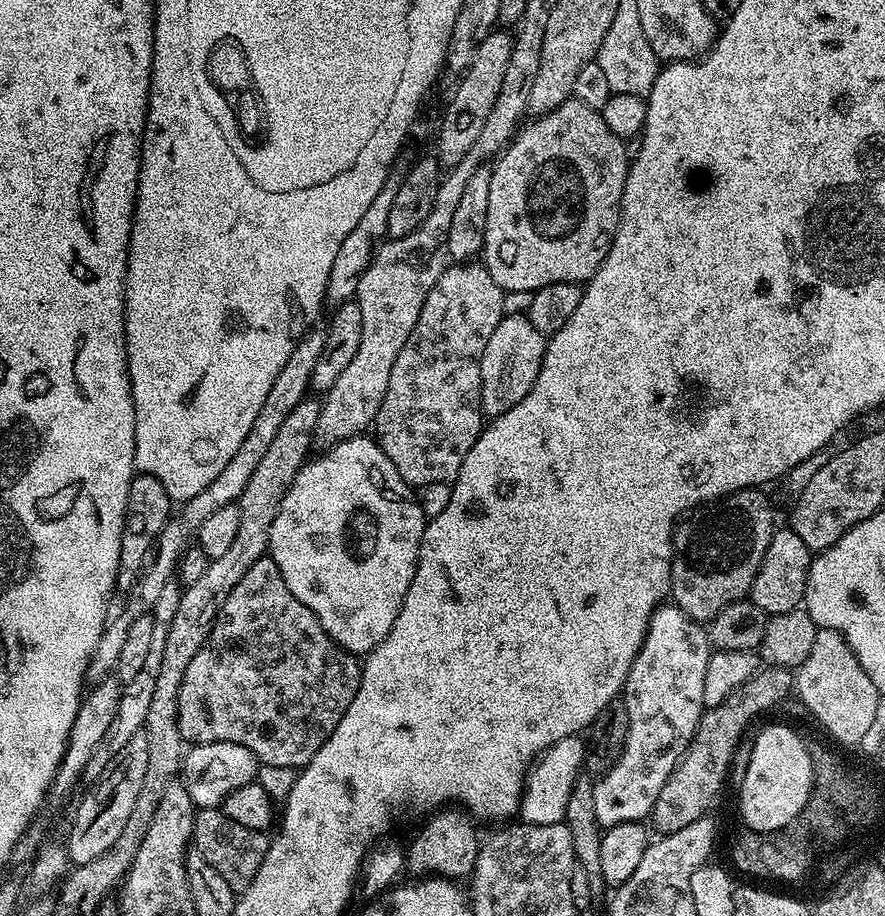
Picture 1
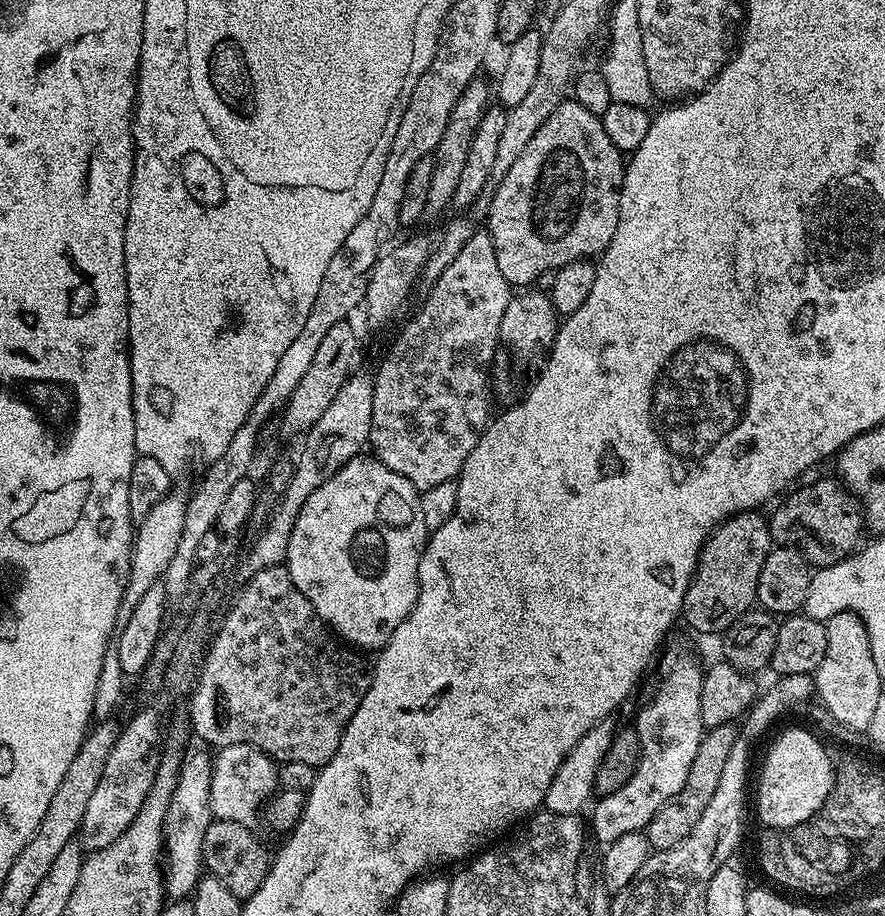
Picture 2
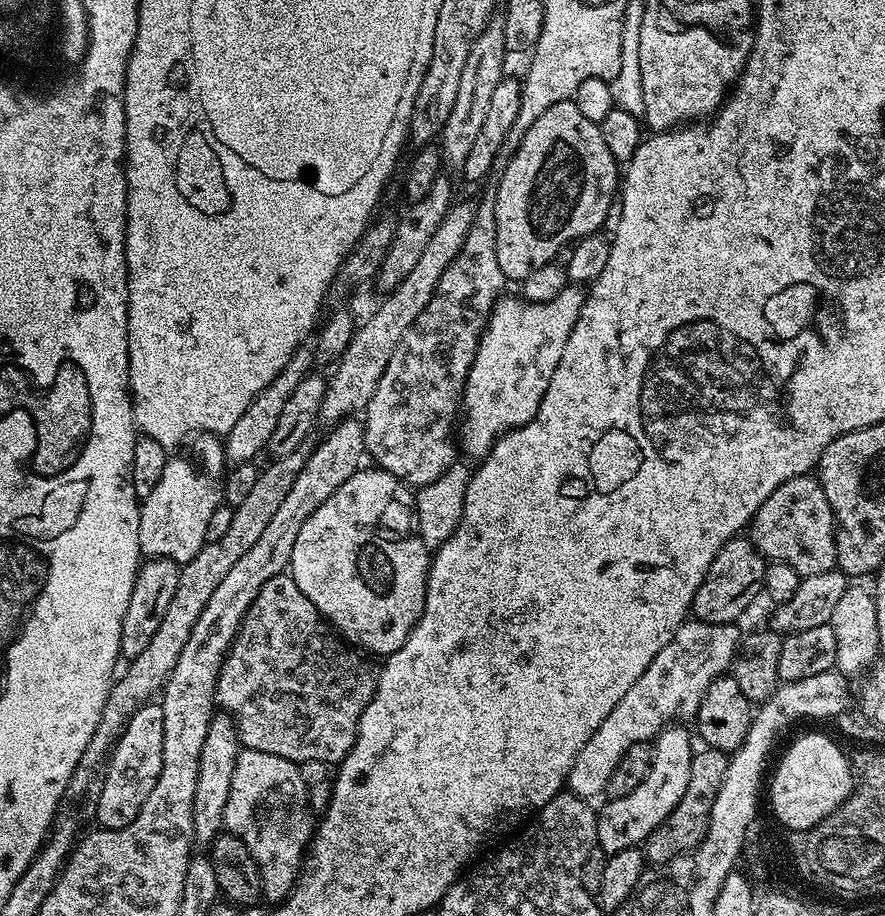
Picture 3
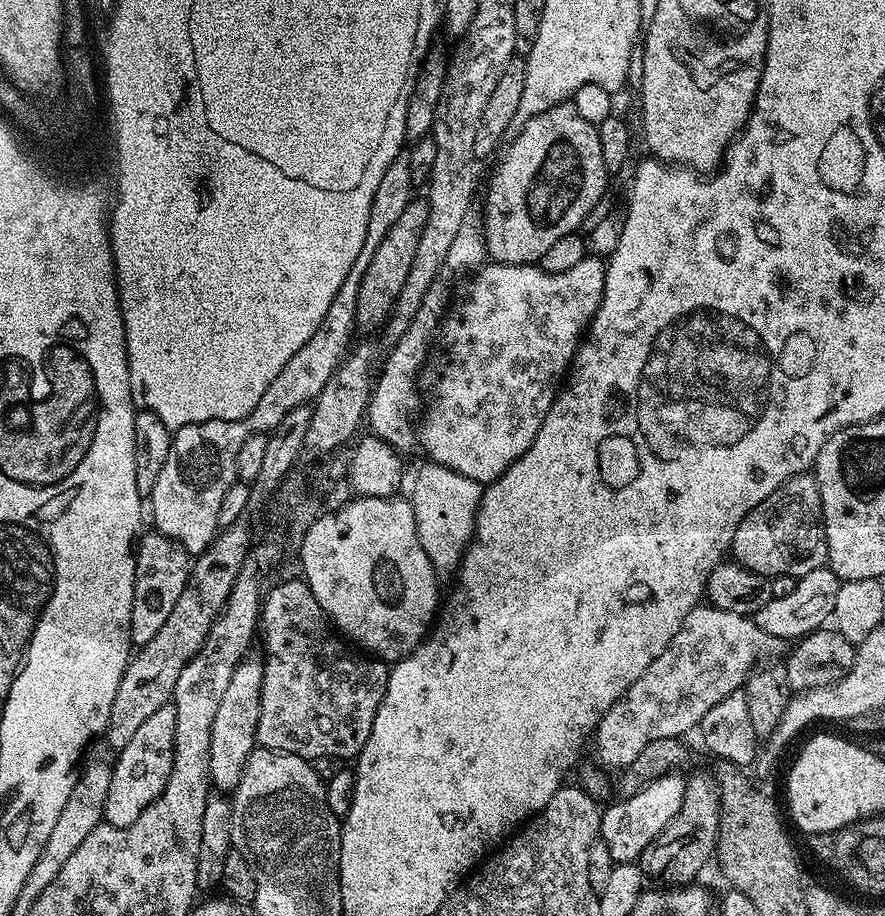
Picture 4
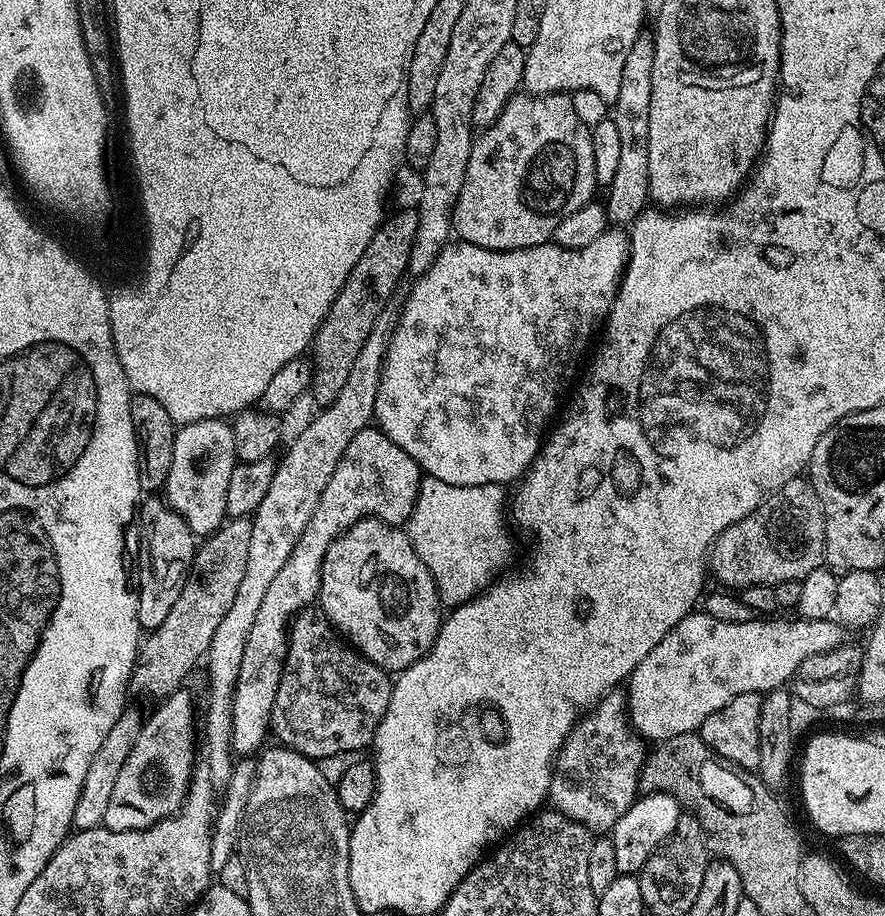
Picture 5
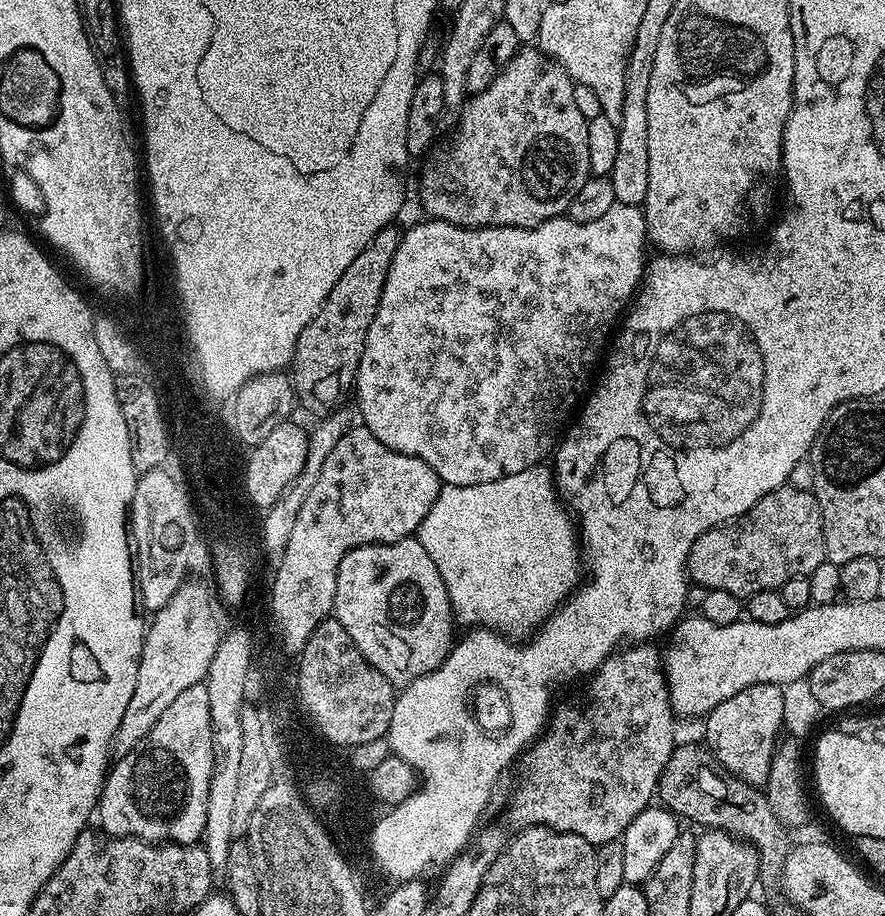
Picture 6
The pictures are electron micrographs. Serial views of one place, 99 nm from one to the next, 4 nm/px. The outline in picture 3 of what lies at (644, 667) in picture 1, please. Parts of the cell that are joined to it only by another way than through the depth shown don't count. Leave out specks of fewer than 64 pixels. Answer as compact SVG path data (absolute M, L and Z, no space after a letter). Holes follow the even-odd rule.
M684 726L664 728L651 741L652 759L648 765L646 778L630 794L622 798L614 798L599 809L596 818L596 842L599 851L611 854L618 850L640 848L648 835L666 822L670 810L682 802L682 794L686 794L686 786L690 783L690 762L694 755L694 747L688 741L688 732Z

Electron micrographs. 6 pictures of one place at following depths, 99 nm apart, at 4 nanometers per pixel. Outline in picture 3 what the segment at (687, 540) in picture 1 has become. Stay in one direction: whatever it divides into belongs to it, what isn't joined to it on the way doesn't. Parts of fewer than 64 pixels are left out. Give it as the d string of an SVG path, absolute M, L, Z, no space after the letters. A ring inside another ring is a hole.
M737 538L726 542L726 546L722 546L722 550L718 550L718 554L714 558L714 562L708 568L706 578L702 582L702 586L698 586L698 594L694 594L694 602L692 603L691 615L695 619L702 622L710 622L711 624L736 624L739 616L755 602L761 599L764 591L764 570L766 560L761 555L759 549L752 544L748 538Z

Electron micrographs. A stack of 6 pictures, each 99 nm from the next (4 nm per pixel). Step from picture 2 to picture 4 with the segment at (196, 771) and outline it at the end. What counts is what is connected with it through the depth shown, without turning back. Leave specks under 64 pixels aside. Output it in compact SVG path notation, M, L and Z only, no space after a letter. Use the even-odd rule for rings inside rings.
M249 655L241 660L234 670L234 678L230 678L230 687L224 691L222 702L218 705L214 726L210 730L210 774L212 775L210 784L217 793L235 792L246 770L246 762L253 748L257 747L256 731L260 725L260 695L263 677L263 659L259 655Z

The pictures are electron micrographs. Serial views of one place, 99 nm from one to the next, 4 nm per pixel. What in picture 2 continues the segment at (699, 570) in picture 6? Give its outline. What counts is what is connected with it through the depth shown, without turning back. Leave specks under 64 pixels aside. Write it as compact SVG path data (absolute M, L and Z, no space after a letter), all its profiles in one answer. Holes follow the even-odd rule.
M822 478L812 484L799 485L793 489L794 492L768 520L773 541L785 547L797 547L804 559L814 568L837 564L840 560L857 551L858 545L861 543L862 509L839 479L830 478Z

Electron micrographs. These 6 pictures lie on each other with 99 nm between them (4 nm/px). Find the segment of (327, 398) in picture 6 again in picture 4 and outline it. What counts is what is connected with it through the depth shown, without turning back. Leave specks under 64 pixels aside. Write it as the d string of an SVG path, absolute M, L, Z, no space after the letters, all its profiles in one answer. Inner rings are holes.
M411 199L394 226L387 231L386 238L379 243L378 250L362 277L361 290L358 292L356 328L360 332L372 332L376 327L377 331L391 316L398 294L406 283L406 274L410 274L410 262L414 262L414 250L418 250L418 240L422 238L427 217L427 199Z

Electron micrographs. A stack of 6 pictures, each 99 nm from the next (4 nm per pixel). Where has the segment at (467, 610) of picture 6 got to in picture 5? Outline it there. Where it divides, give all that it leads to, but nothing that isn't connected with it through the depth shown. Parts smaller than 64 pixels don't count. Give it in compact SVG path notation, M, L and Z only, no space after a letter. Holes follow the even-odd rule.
M433 476L421 479L406 531L418 558L430 570L445 609L454 609L479 596L509 567L512 540L508 537L504 492L498 484L450 486L450 482L438 482Z

